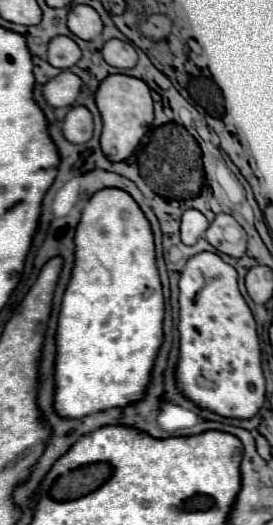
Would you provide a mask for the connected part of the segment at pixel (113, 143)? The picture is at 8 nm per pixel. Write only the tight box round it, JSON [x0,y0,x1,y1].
[95,73,155,161]

